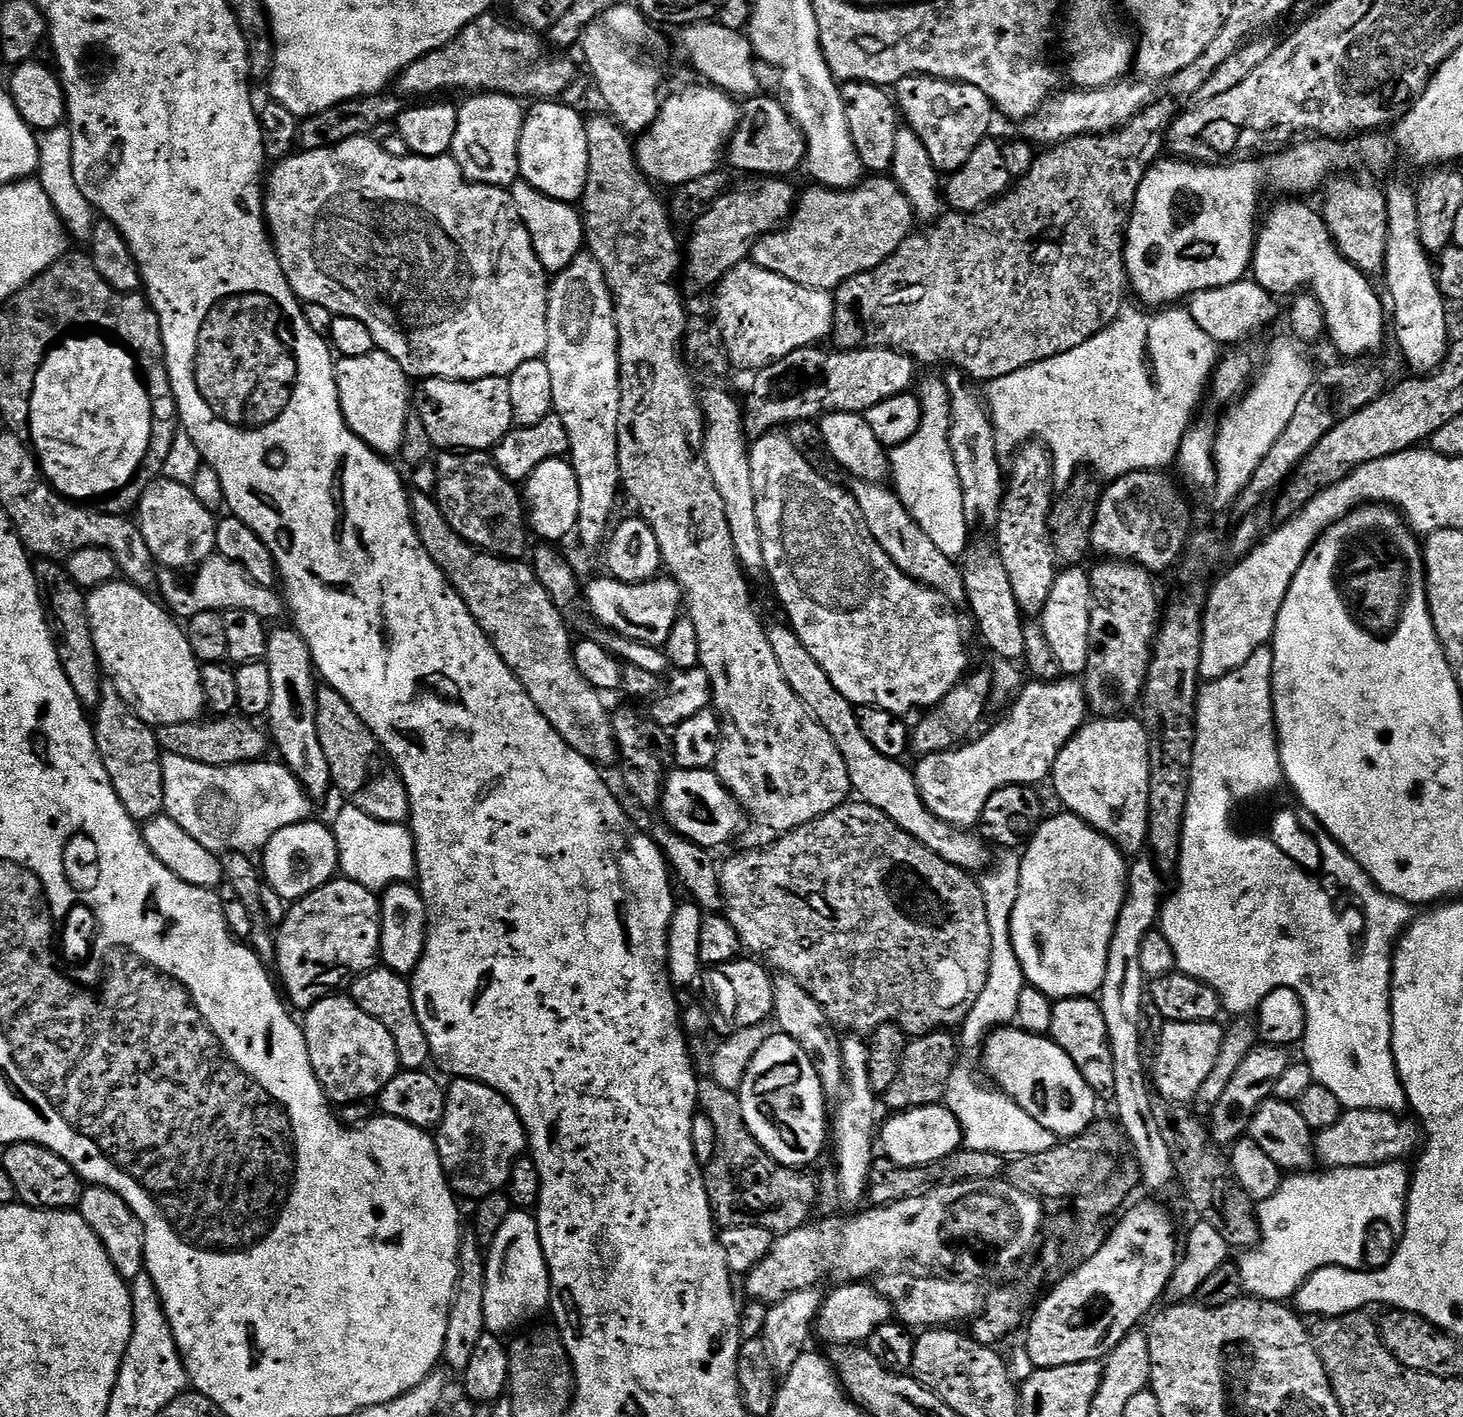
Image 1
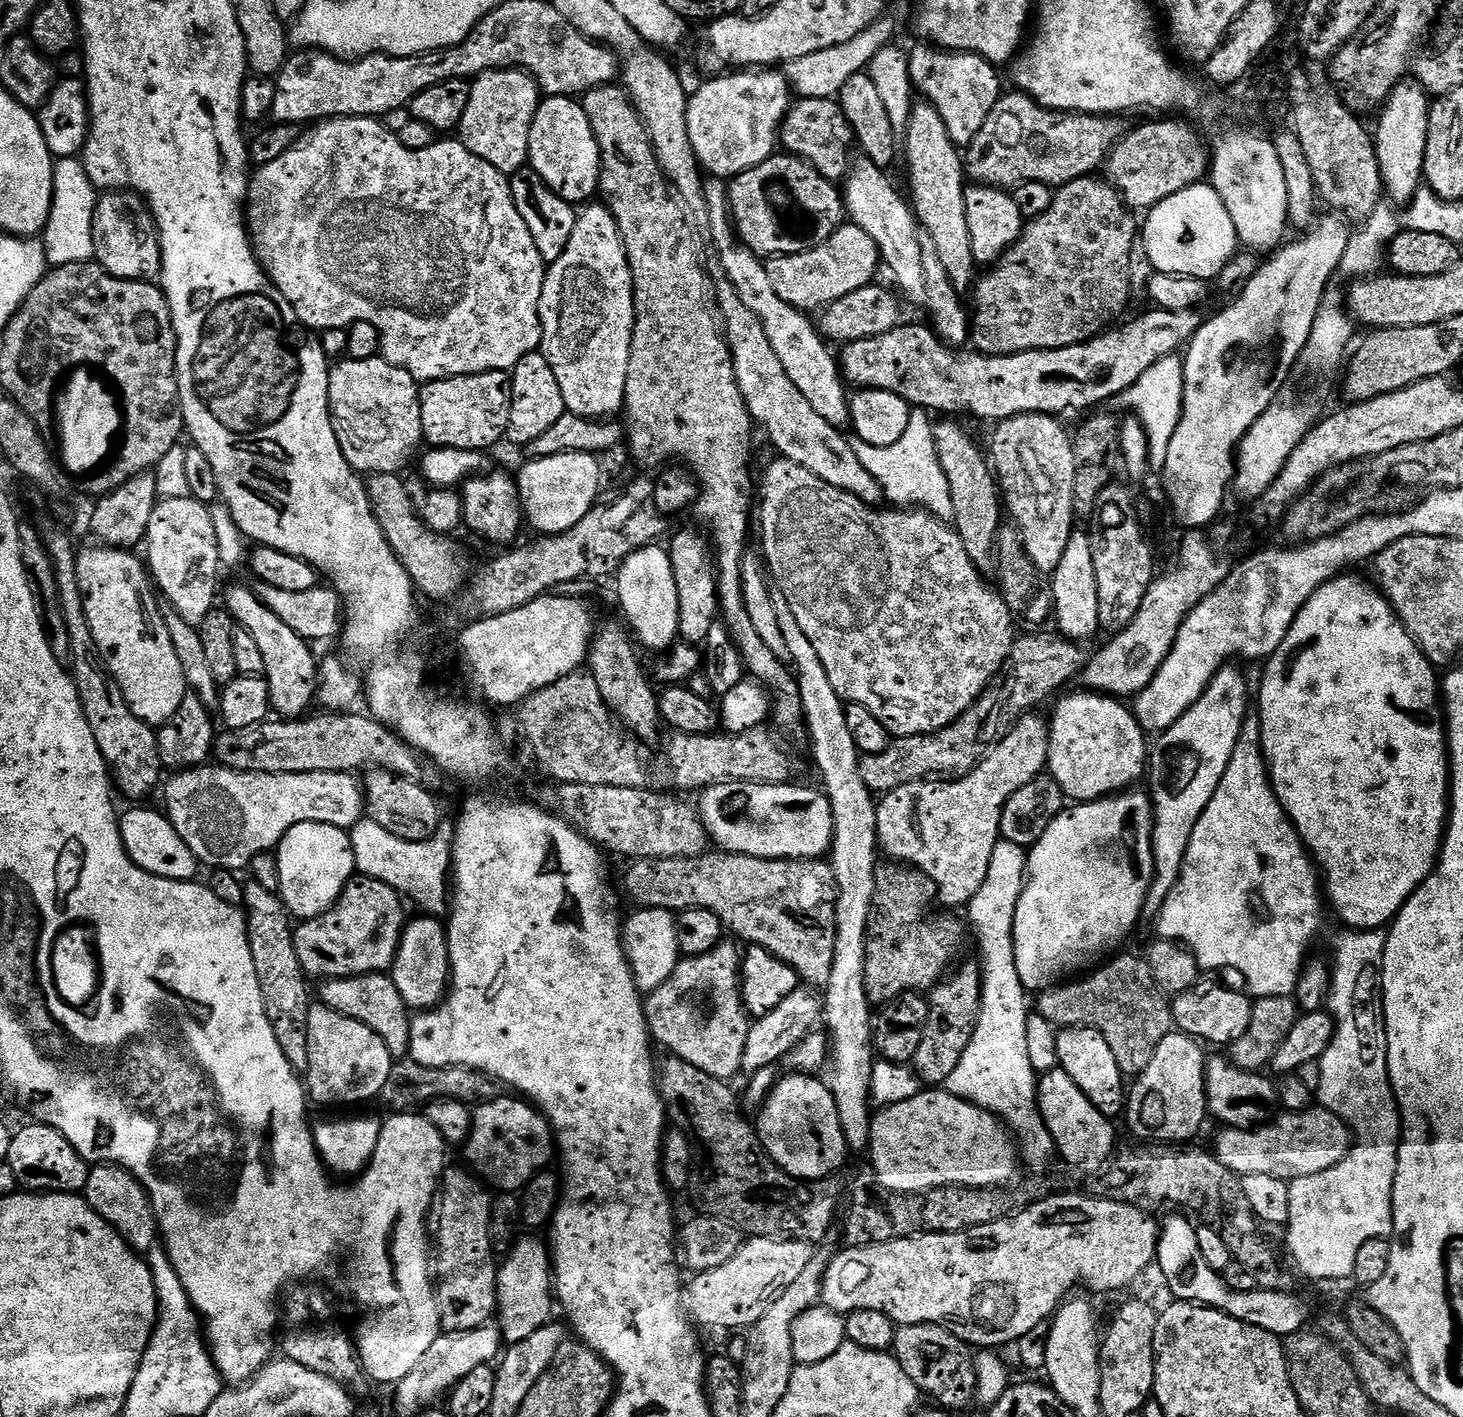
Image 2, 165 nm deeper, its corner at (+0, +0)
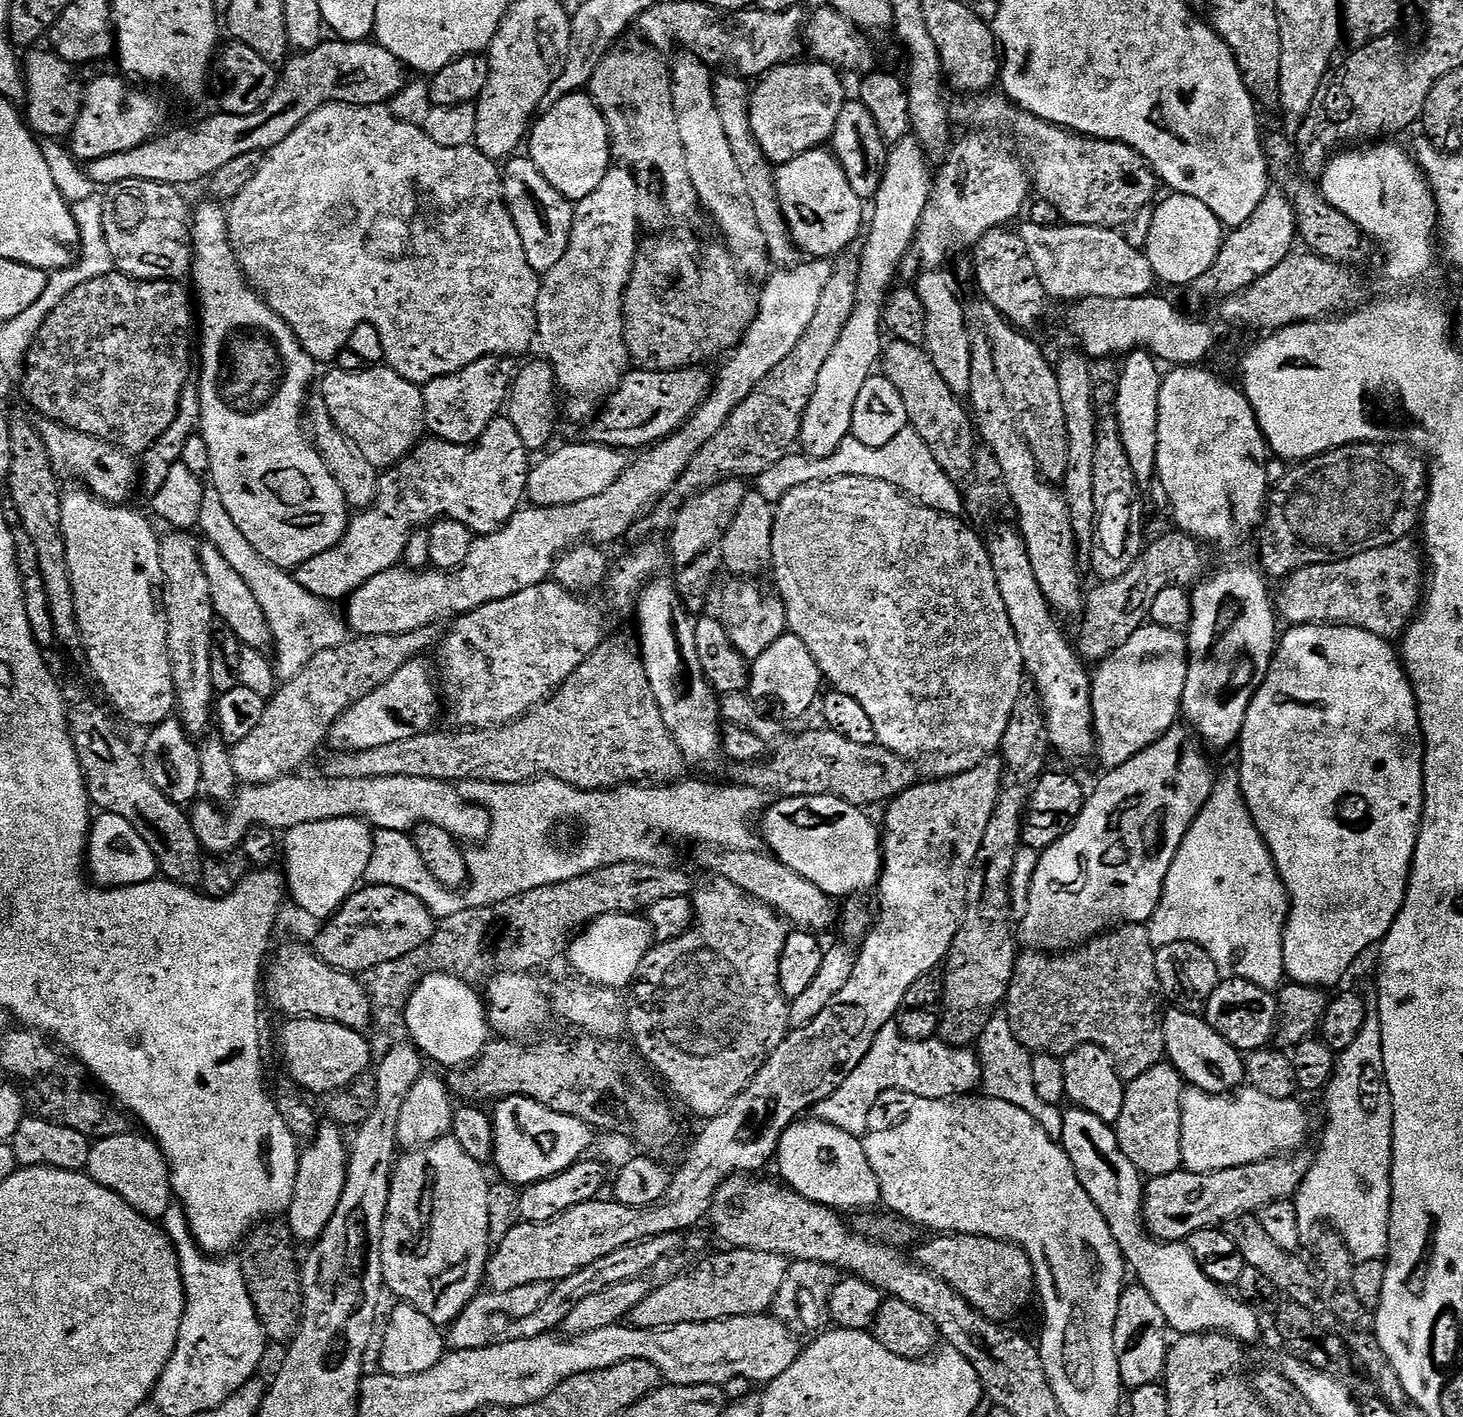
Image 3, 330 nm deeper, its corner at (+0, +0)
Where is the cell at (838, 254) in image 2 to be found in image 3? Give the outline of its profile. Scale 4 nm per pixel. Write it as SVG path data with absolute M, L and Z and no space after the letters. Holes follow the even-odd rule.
M812 258L803 264L797 263L795 266L785 267L783 270L776 270L767 277L764 289L758 292L758 307L754 322L748 327L743 340L736 345L734 351L723 361L724 369L720 376L715 377L712 390L704 397L704 401L698 405L696 411L686 423L678 429L672 436L652 445L651 448L641 451L640 456L631 461L629 466L621 474L612 486L597 494L594 498L586 501L574 502L568 505L558 505L554 508L541 508L535 506L521 507L519 512L513 514L511 518L503 524L496 532L489 536L481 536L473 539L470 546L470 554L462 567L455 572L441 572L439 570L409 571L404 566L397 566L370 578L358 590L354 590L346 601L348 616L346 624L357 637L378 636L378 635L404 635L410 631L422 630L431 624L439 625L442 620L455 617L457 614L472 612L476 608L481 608L483 604L490 600L501 600L510 598L522 590L526 590L535 584L545 583L552 575L552 566L557 556L562 552L567 552L569 548L576 547L581 542L591 542L597 546L609 546L615 540L620 540L629 531L636 527L636 521L641 519L653 506L660 503L678 482L688 463L694 458L722 426L726 426L726 418L734 414L734 410L798 346L802 339L802 334L806 334L806 326L810 326L810 321L814 319L814 314L818 310L818 302L822 299L822 290L826 290L826 284L832 277L833 261L828 258Z

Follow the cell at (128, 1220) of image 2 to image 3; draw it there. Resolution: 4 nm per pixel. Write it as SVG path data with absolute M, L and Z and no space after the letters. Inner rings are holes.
M125 1134L96 1140L90 1150L86 1175L121 1196L131 1208L146 1219L153 1222L163 1221L166 1210L174 1202L168 1163L154 1140L144 1134L132 1135Z

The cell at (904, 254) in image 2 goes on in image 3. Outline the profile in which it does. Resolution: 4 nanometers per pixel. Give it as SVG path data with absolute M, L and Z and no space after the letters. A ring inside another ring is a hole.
M924 270L915 277L914 287L918 298L922 300L922 310L926 310L926 334L923 347L928 357L938 366L946 386L954 390L961 398L967 397L970 390L970 350L972 349L972 332L968 320L964 317L964 308L952 289L952 280L944 270Z

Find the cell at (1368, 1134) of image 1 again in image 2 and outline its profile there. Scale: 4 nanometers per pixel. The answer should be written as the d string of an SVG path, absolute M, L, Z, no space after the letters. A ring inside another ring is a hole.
M1323 1106L1277 1115L1259 1128L1225 1127L1223 1131L1216 1140L1214 1155L1240 1178L1250 1174L1271 1174L1273 1178L1291 1182L1310 1174L1322 1174L1322 1170L1338 1166L1354 1143L1354 1133L1343 1118Z

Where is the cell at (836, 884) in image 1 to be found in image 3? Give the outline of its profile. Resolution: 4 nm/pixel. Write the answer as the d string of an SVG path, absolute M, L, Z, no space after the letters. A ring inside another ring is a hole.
M626 862L625 864L596 868L592 873L582 874L581 877L574 878L573 881L535 888L526 894L506 898L506 902L498 902L494 906L485 908L469 906L458 914L454 914L454 918L439 921L436 932L422 946L418 946L418 950L414 950L402 958L394 958L394 962L382 962L382 966L363 973L362 983L372 1003L372 1015L375 1023L377 1025L388 1024L391 1020L399 1021L403 1017L410 994L420 983L422 974L445 972L473 986L483 985L493 976L498 976L502 972L532 974L537 971L535 968L550 963L555 956L563 957L578 930L587 928L598 918L610 914L619 916L640 914L650 906L654 906L654 902L662 902L662 898L686 896L693 891L694 884L688 881L686 873L679 872L676 868L664 867L668 866L663 866L661 863Z

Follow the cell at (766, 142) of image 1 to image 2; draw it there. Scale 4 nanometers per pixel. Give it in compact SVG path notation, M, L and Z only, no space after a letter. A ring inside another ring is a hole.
M826 97L797 99L794 106L789 107L788 115L780 126L778 140L785 153L799 156L828 180L847 181L854 163L852 148L854 152L857 141L846 114L840 109L835 99Z

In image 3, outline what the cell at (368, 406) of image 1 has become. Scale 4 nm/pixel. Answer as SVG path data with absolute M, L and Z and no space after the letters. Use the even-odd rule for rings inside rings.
M373 365L365 367L364 370L360 372L348 372L342 371L340 368L333 367L330 369L331 371L323 378L320 388L318 384L318 392L319 395L322 396L323 401L326 402L326 408L330 411L330 416L333 418L335 425L338 426L340 430L342 430L343 434L354 447L361 451L363 455L365 455L366 460L370 462L372 466L377 468L378 470L387 470L395 465L398 461L402 460L407 456L413 448L423 439L425 433L425 402L424 402L424 394L423 389L414 383L410 383L410 381L402 378L401 375L398 375L396 371L387 365Z

